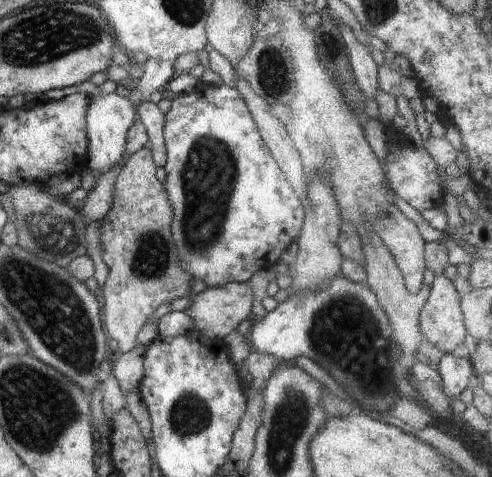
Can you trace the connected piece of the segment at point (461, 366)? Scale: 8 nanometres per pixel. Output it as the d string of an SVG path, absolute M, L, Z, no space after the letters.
M452 353L437 354L435 369L441 376L442 390L449 400L458 398L471 384L474 368L469 359L456 358Z

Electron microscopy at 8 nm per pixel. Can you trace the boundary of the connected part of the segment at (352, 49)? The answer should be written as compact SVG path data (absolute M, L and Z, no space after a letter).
M338 26L347 48L349 63L355 74L356 82L367 98L375 98L379 91L377 64L372 60L371 52L358 42L349 27Z

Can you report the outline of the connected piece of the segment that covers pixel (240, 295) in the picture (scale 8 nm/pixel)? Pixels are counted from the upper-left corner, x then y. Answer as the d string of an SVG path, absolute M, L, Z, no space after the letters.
M228 283L221 287L208 287L197 294L196 299L192 296L192 300L193 303L187 313L192 317L196 330L211 340L225 339L231 332L237 330L241 322L253 318L254 295L248 283Z

